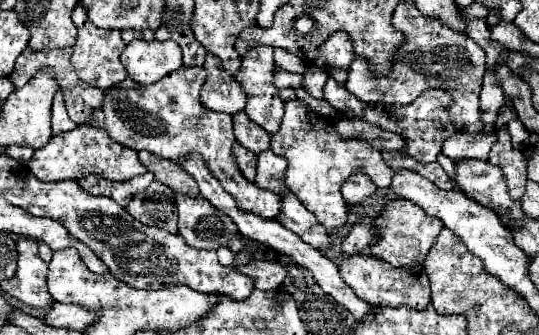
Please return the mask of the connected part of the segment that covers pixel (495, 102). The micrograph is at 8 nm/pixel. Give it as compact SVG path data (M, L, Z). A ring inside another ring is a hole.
M486 72L484 76L484 84L482 84L482 92L480 92L480 104L482 104L482 120L486 122L486 130L484 132L494 132L492 122L496 118L498 108L506 102L506 96L502 94L502 88L494 82L494 74Z

